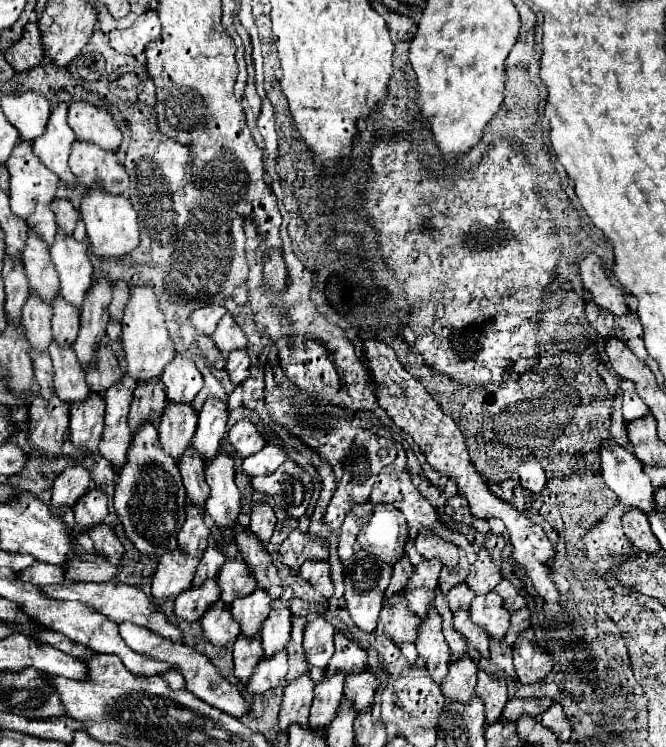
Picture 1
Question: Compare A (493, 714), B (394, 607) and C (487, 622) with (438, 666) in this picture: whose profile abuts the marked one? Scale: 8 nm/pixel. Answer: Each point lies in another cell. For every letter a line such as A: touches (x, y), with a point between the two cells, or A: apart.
A: apart
B: touches (418, 632)
C: apart

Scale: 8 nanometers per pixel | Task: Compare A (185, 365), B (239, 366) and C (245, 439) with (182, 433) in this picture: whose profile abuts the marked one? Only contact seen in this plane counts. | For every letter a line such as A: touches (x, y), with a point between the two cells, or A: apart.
A: touches (179, 403)
B: apart
C: apart

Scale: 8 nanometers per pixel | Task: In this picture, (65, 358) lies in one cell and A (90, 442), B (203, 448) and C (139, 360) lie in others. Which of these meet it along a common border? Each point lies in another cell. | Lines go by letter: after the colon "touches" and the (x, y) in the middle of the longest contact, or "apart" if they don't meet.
A: touches (81, 403)
B: apart
C: apart

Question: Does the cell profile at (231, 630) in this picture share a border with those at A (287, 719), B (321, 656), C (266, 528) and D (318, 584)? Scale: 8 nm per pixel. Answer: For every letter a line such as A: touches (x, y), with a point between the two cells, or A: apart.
A: apart
B: apart
C: apart
D: apart

